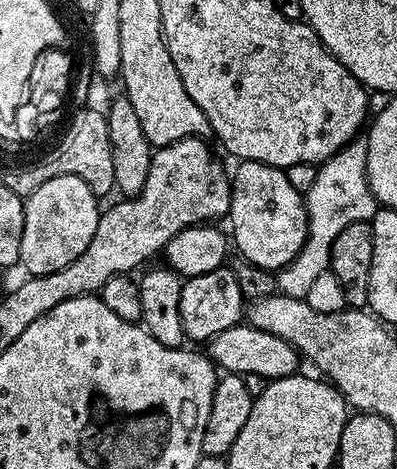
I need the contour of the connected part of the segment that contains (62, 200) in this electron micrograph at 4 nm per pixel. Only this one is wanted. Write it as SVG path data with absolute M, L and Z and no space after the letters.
M59 175L43 182L25 198L21 268L24 267L29 276L34 276L60 271L72 264L86 251L97 229L101 212L98 203L98 197L77 175Z

